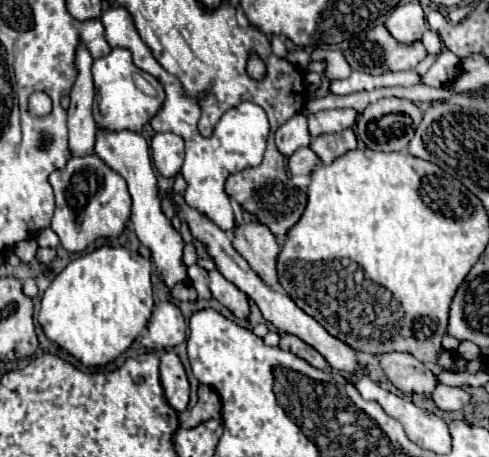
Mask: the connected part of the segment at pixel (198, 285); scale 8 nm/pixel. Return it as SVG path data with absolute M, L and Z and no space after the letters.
M190 266L188 268L188 278L192 280L192 286L196 288L196 292L198 292L200 298L204 298L204 300L210 300L212 298L210 290L208 290L208 272L204 268Z

